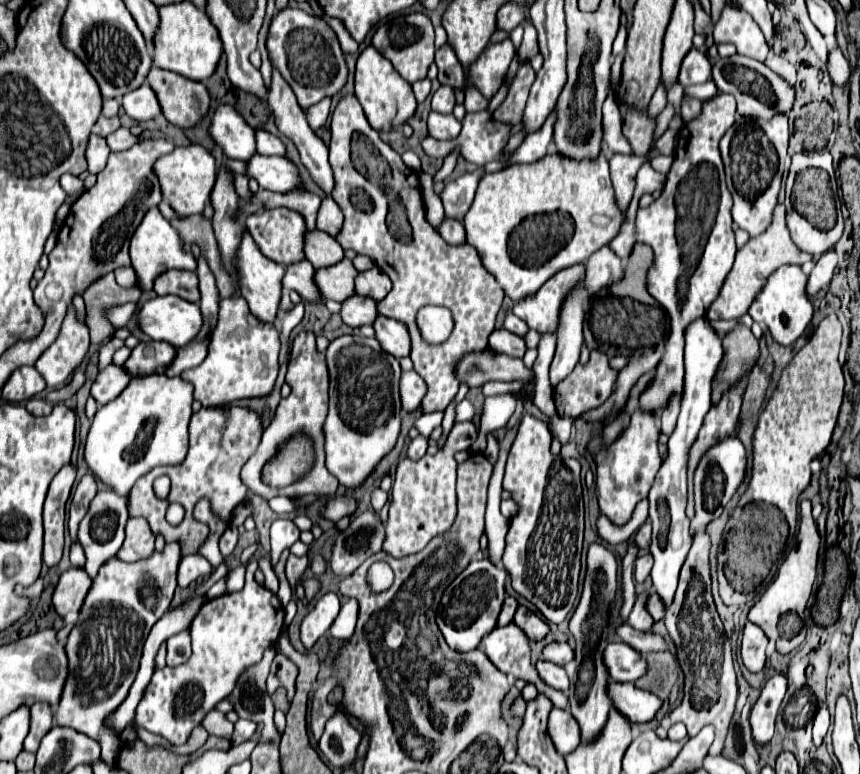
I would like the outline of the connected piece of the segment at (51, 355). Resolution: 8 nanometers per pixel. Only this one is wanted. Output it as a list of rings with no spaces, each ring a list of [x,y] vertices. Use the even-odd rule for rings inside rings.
[[[71,307],[57,341],[37,359],[35,367],[45,377],[49,389],[63,385],[73,369],[83,361],[89,349],[89,329],[85,323],[75,319],[75,309]]]

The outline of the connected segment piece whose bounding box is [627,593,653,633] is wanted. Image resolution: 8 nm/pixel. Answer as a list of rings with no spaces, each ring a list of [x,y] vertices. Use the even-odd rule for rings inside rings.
[[[641,593],[637,595],[637,603],[629,615],[629,625],[637,631],[643,631],[643,633],[649,633],[651,631],[651,625],[653,625],[653,619],[651,615],[645,611],[645,599],[647,599],[647,593]]]

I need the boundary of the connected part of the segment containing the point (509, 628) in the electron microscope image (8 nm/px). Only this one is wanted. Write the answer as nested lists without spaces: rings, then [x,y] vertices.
[[[509,623],[505,627],[495,627],[489,635],[485,635],[481,639],[479,647],[485,651],[485,655],[491,659],[491,663],[499,671],[503,671],[507,675],[511,673],[515,679],[533,683],[537,687],[537,691],[547,695],[555,707],[563,709],[567,705],[567,699],[561,691],[553,693],[553,689],[543,685],[543,681],[537,677],[537,673],[529,661],[529,655],[531,655],[529,639],[525,637],[525,633],[521,633],[521,629],[517,629],[517,625]]]

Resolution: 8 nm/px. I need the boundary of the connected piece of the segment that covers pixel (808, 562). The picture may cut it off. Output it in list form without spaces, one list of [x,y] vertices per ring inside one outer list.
[[[807,499],[801,501],[799,505],[799,531],[797,531],[797,547],[789,549],[789,553],[785,555],[783,563],[777,569],[777,575],[773,577],[773,581],[767,585],[767,589],[761,593],[761,597],[757,599],[757,603],[751,607],[749,611],[749,621],[759,625],[765,635],[769,639],[779,639],[777,637],[777,621],[781,619],[781,613],[787,611],[795,611],[801,613],[805,611],[805,605],[809,601],[811,589],[813,589],[813,581],[815,581],[815,569],[817,569],[817,553],[819,553],[819,531],[815,525],[815,519],[811,517],[811,503]]]

